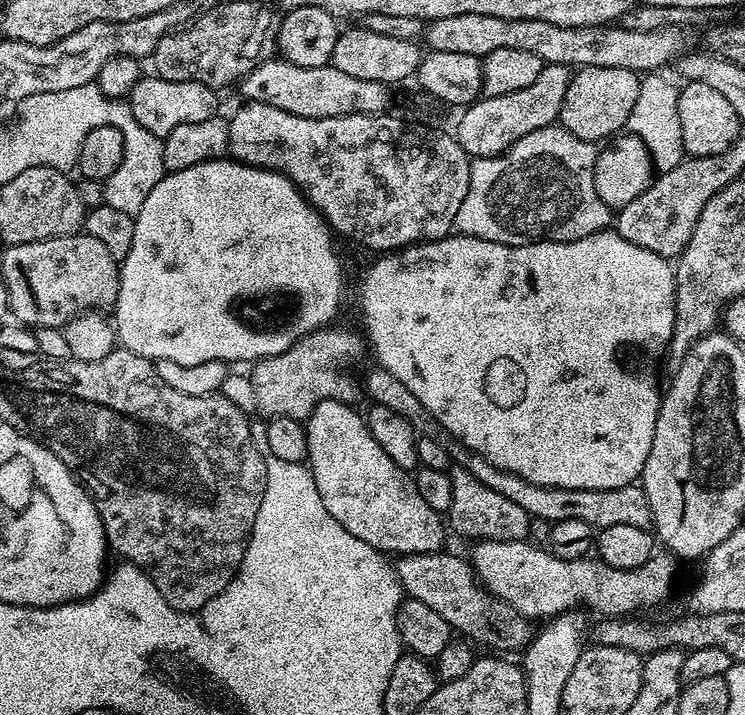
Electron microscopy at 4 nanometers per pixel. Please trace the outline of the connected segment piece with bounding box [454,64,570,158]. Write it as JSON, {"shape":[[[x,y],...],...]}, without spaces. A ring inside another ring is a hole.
{"shape":[[[545,64],[542,74],[526,86],[526,90],[514,90],[514,94],[484,96],[467,105],[456,124],[454,135],[470,158],[481,156],[502,156],[526,134],[534,134],[539,128],[551,128],[560,119],[562,98],[566,96],[566,86],[570,79],[570,69],[561,64]]]}

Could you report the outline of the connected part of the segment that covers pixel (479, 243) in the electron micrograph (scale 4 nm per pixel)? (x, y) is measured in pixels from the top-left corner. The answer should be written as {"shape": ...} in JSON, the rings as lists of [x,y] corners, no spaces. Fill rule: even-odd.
{"shape":[[[605,230],[570,242],[540,240],[536,244],[499,244],[498,242],[490,242],[473,236],[449,234],[443,236],[441,240],[425,240],[419,244],[409,244],[407,248],[377,255],[375,259],[376,261],[365,270],[364,277],[360,280],[360,312],[364,315],[365,329],[363,328],[363,331],[366,333],[371,355],[372,352],[376,355],[375,363],[379,367],[390,370],[390,374],[394,374],[394,378],[398,378],[398,382],[403,382],[414,393],[414,397],[418,398],[422,405],[426,406],[426,410],[430,414],[434,414],[434,418],[438,418],[439,422],[442,422],[442,426],[446,426],[446,430],[454,439],[460,440],[470,450],[474,450],[482,458],[486,458],[486,461],[492,463],[498,470],[508,471],[510,474],[517,475],[519,478],[524,478],[526,481],[536,483],[542,487],[560,487],[569,488],[570,490],[611,490],[615,487],[635,484],[641,479],[646,466],[648,451],[654,442],[654,426],[658,418],[662,392],[659,387],[656,389],[654,377],[647,376],[644,372],[631,372],[630,369],[623,368],[616,361],[616,351],[623,344],[633,344],[634,347],[641,348],[644,352],[663,353],[667,349],[668,343],[671,342],[672,331],[674,330],[674,306],[676,305],[676,273],[673,265],[665,257],[654,254],[650,250],[642,250],[642,246],[634,246],[634,242],[626,242],[626,238],[622,238],[614,230]]]}

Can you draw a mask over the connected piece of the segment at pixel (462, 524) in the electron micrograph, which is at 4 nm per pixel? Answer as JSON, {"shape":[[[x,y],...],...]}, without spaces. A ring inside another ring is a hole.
{"shape":[[[453,467],[450,472],[454,486],[454,502],[446,514],[447,523],[460,536],[469,536],[469,541],[481,540],[524,540],[529,535],[530,517],[526,510],[515,502],[510,502],[503,494],[498,494],[462,468]]]}

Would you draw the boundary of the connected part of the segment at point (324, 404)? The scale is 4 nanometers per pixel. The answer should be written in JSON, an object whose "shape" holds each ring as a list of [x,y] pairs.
{"shape":[[[323,400],[314,406],[306,421],[306,464],[312,470],[318,494],[322,494],[322,506],[354,538],[362,538],[379,552],[399,558],[441,551],[445,547],[444,528],[446,532],[441,513],[430,510],[422,494],[418,494],[413,473],[400,468],[374,442],[367,419],[356,410],[341,400]]]}

